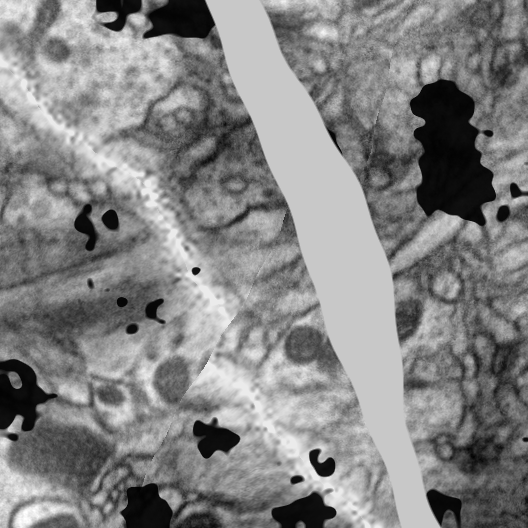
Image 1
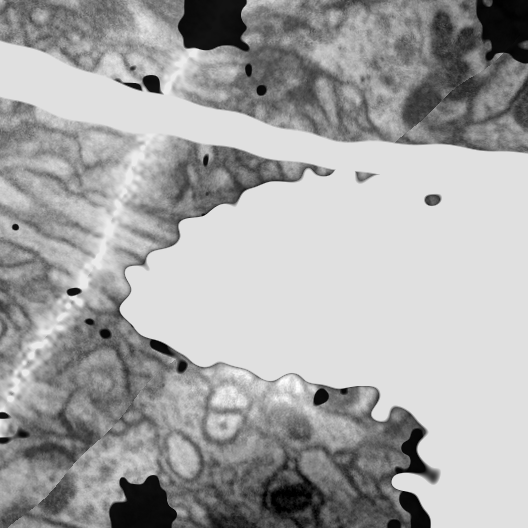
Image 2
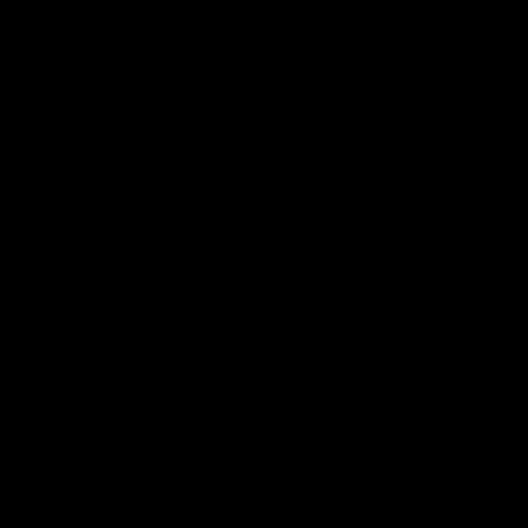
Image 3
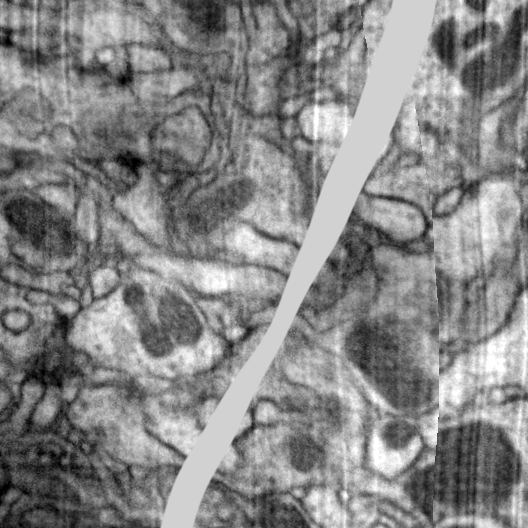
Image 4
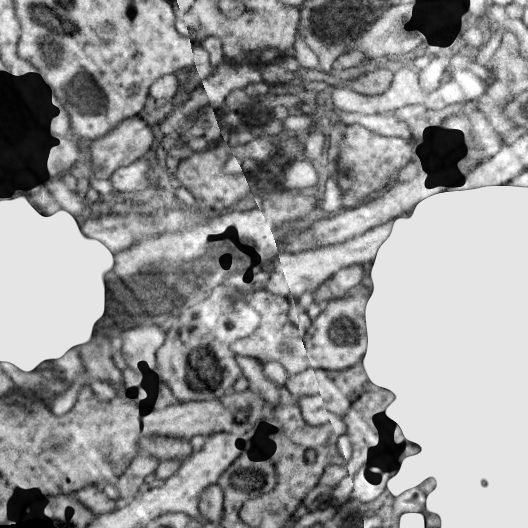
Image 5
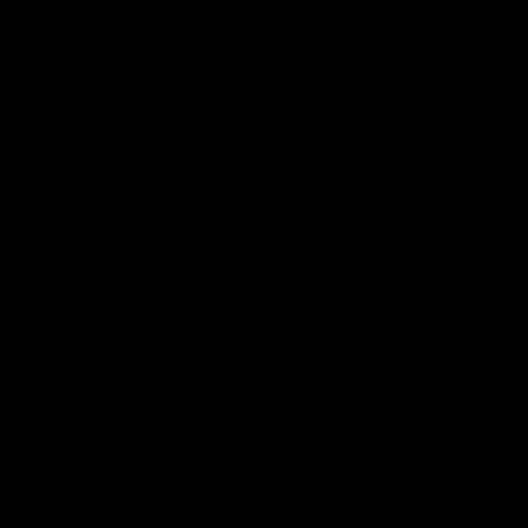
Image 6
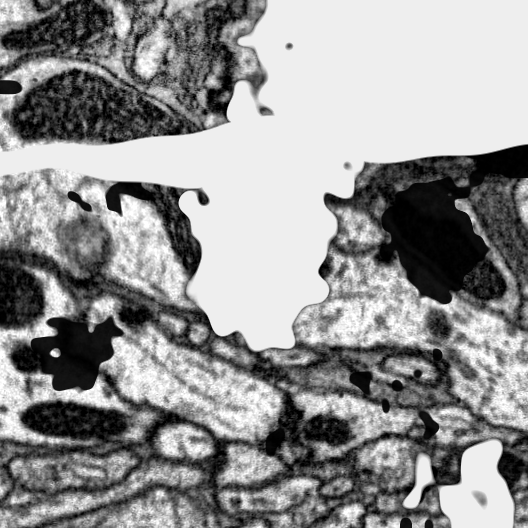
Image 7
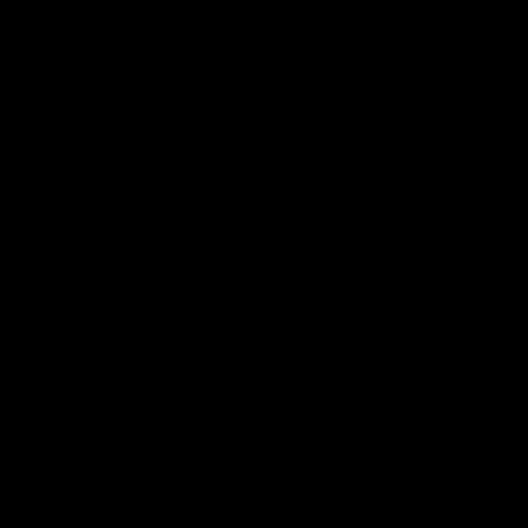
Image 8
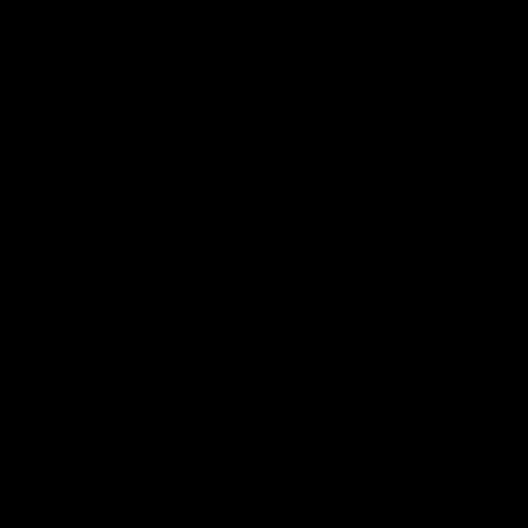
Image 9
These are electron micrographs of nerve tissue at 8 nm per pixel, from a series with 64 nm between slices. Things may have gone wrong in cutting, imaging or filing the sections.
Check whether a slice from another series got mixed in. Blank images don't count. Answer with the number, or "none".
7

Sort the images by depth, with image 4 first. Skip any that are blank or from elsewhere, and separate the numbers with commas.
4, 1, 5, 2

